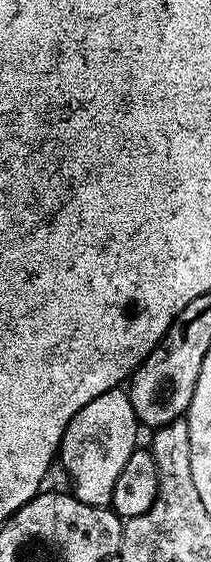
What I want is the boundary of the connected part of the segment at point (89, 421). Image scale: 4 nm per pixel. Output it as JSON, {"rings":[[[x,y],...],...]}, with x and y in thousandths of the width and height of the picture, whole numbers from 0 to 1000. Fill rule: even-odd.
{"rings":[[[569,690],[464,701],[445,715],[408,715],[408,722],[389,722],[370,737],[351,737],[284,788],[275,819],[280,824],[303,824],[303,833],[341,852],[336,874],[374,890],[469,904],[526,899],[559,842],[578,838],[578,829],[597,829],[597,815],[616,815],[616,808],[654,794],[645,762],[654,763],[654,749],[621,703]]]}

